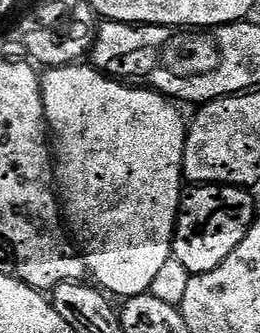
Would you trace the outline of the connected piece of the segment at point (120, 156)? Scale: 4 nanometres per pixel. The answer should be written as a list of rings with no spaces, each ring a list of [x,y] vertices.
[[[73,65],[71,67],[53,67],[42,75],[44,89],[44,112],[48,118],[50,146],[53,150],[54,175],[58,180],[58,199],[61,214],[69,232],[79,245],[89,276],[95,278],[95,284],[105,292],[118,295],[120,299],[147,294],[153,285],[155,275],[171,258],[173,233],[176,230],[177,213],[184,192],[184,146],[186,145],[186,119],[180,116],[175,102],[155,89],[144,87],[127,87],[116,79],[108,79],[105,72],[96,70],[91,65]]]

